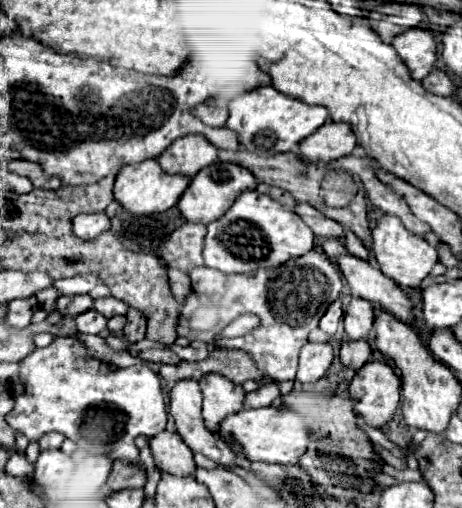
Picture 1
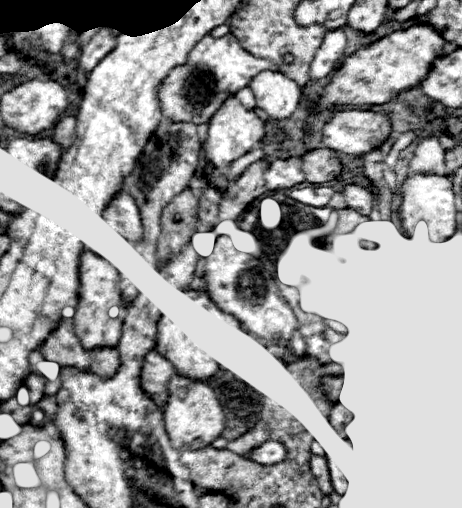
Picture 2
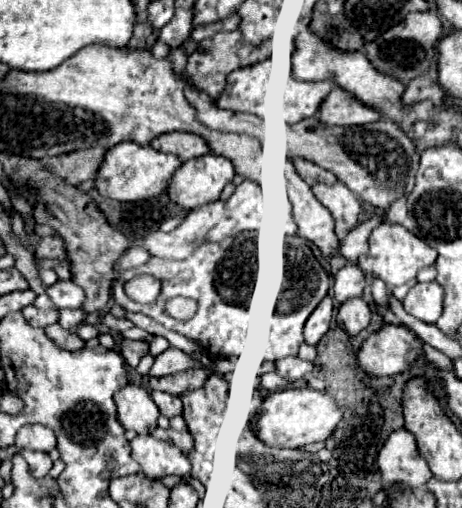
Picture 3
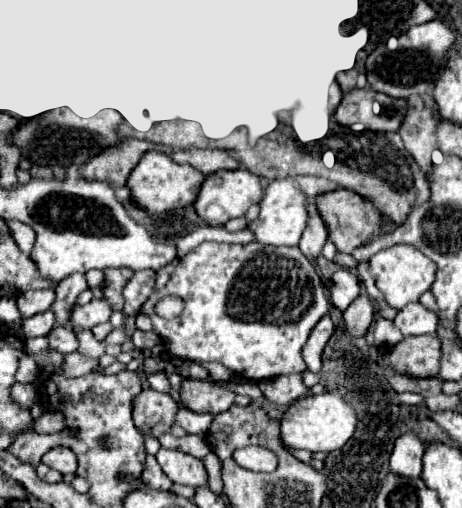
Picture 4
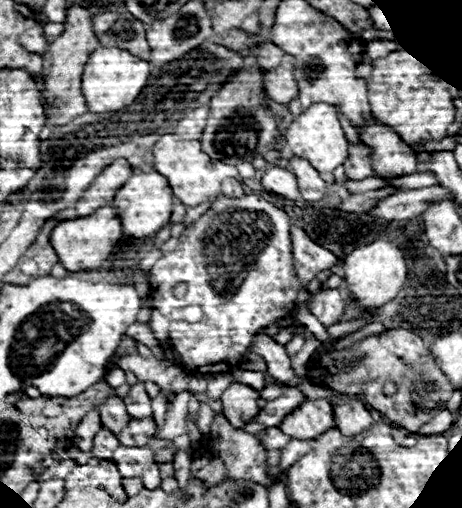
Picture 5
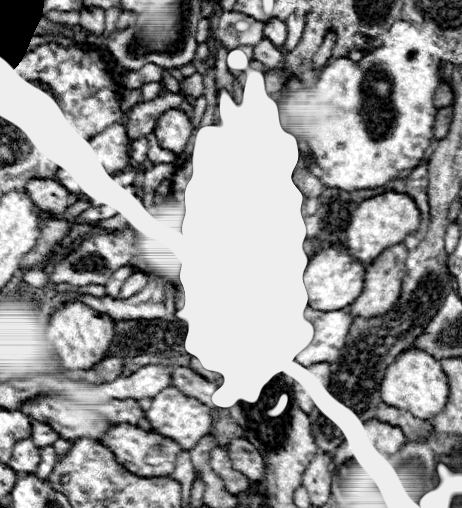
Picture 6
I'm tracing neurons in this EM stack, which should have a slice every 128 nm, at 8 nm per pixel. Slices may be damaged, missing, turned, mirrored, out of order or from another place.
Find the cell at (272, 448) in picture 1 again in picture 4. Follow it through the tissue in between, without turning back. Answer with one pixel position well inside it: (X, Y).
(314, 424)

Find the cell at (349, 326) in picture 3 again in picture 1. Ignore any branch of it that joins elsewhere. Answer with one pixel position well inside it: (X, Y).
(356, 353)

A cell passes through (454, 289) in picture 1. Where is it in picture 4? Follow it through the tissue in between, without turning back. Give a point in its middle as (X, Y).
(414, 320)

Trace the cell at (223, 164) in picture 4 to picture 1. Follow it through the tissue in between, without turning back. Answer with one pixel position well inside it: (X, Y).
(186, 157)

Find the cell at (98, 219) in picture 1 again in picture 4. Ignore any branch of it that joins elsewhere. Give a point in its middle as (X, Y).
(68, 290)

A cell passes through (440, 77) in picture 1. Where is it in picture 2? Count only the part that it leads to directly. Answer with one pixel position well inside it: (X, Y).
(65, 134)

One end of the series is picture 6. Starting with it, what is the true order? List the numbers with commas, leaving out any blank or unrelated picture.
6, 5, 4, 3, 2, 1

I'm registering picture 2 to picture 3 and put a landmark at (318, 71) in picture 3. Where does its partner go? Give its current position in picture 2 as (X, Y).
(58, 256)

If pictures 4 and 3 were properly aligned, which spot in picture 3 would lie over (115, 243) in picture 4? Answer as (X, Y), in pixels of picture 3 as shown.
(87, 224)

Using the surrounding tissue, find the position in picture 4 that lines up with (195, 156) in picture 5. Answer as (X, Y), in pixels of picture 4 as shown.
(304, 203)

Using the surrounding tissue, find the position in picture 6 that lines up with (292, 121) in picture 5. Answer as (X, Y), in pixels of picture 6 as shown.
(216, 422)

